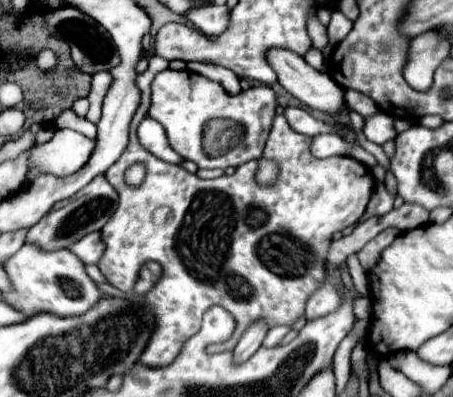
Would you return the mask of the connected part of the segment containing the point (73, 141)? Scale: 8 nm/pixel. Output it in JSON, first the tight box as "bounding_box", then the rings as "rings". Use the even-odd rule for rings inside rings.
{"bounding_box":[30,129,96,175],"rings":[[[58,129],[48,143],[36,145],[30,155],[30,165],[44,175],[72,175],[86,165],[96,147],[94,139],[72,129]]]}

